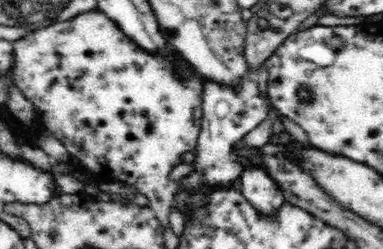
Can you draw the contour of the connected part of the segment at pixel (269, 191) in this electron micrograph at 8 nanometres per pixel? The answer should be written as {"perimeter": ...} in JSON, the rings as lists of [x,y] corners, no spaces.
{"perimeter":[[[259,164],[244,167],[238,180],[244,198],[264,216],[274,216],[284,204],[285,196],[275,180]]]}

